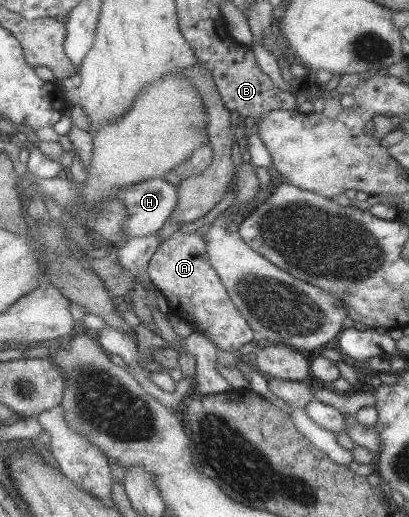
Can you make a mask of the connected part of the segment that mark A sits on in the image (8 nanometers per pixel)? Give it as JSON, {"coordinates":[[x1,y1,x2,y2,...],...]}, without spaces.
{"coordinates":[[199,231,186,234,173,232,160,242,148,260,148,277,151,284,164,296,169,312,184,321,214,344,218,349,239,356,242,345,258,338,234,307,218,274,208,263,206,246]]}

